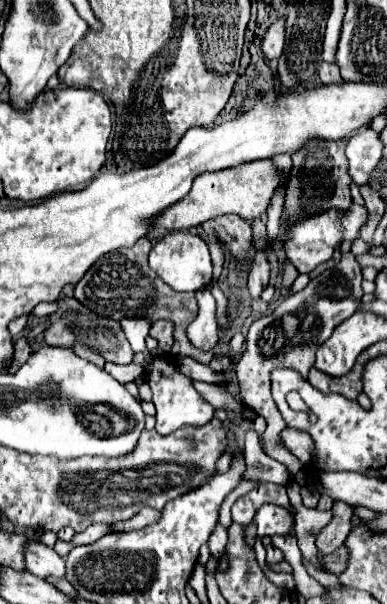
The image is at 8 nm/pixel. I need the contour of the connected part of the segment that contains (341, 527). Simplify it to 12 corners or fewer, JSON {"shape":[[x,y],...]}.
{"shape":[[333,504],[333,520],[317,536],[321,556],[327,556],[351,532],[349,504]]}

